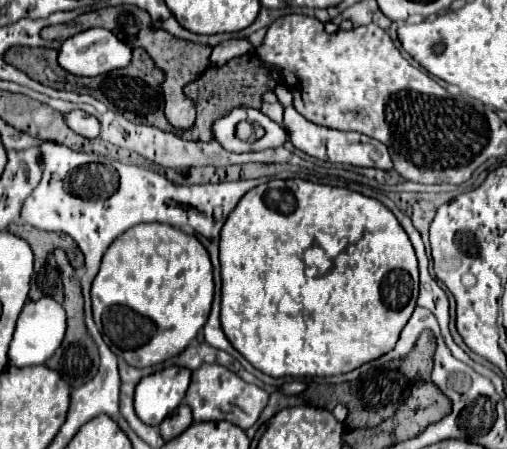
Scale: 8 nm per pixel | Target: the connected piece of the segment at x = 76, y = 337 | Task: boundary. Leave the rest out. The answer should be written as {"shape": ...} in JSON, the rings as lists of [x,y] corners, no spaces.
{"shape":[[[55,249],[53,255],[55,255],[55,261],[57,261],[57,267],[61,271],[61,281],[63,281],[63,291],[65,291],[63,307],[67,311],[67,331],[65,331],[65,339],[63,339],[61,347],[55,351],[55,355],[51,359],[45,361],[45,365],[55,369],[63,377],[63,381],[73,389],[77,385],[83,385],[91,377],[95,377],[97,367],[99,367],[99,353],[97,353],[95,341],[91,339],[91,335],[85,329],[85,321],[83,321],[83,295],[81,295],[79,279],[75,275],[73,267],[69,265],[67,255],[65,255],[63,249]]]}

